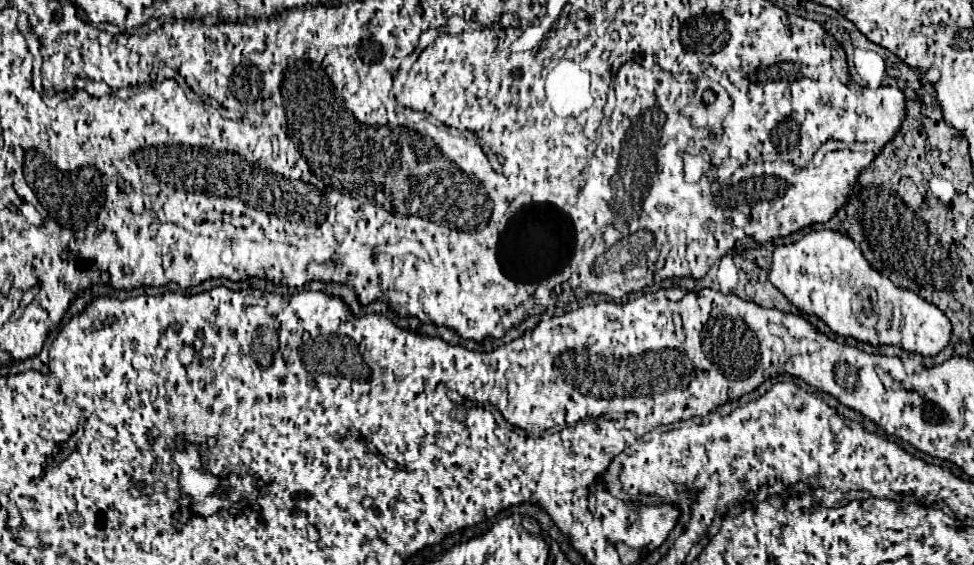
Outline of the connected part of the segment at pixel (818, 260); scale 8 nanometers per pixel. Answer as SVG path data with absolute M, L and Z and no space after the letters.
M816 230L806 234L802 240L786 246L778 246L772 256L770 282L802 312L822 318L828 328L840 336L852 336L856 340L868 342L872 346L894 344L908 352L918 352L922 356L934 356L944 350L950 342L950 320L934 304L928 304L912 290L896 288L888 276L876 272L862 250L846 236L836 230Z

